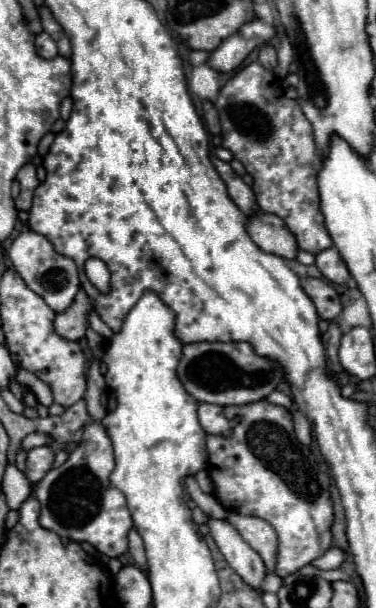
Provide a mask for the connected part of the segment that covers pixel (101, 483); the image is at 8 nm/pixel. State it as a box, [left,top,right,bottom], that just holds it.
[36,422,132,558]

